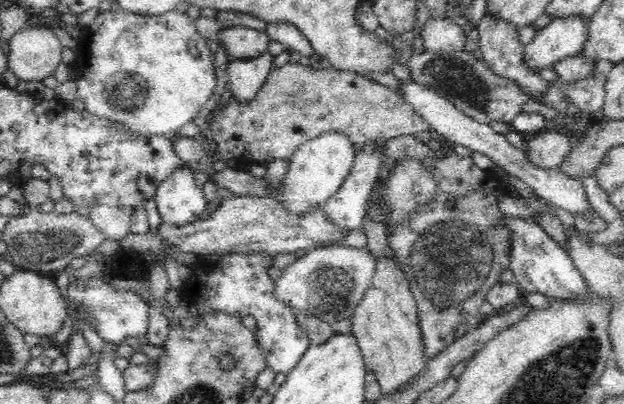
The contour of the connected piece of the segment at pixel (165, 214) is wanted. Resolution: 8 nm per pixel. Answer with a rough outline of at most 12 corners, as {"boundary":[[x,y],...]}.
{"boundary":[[191,167],[157,187],[162,222],[196,223],[211,209]]}

